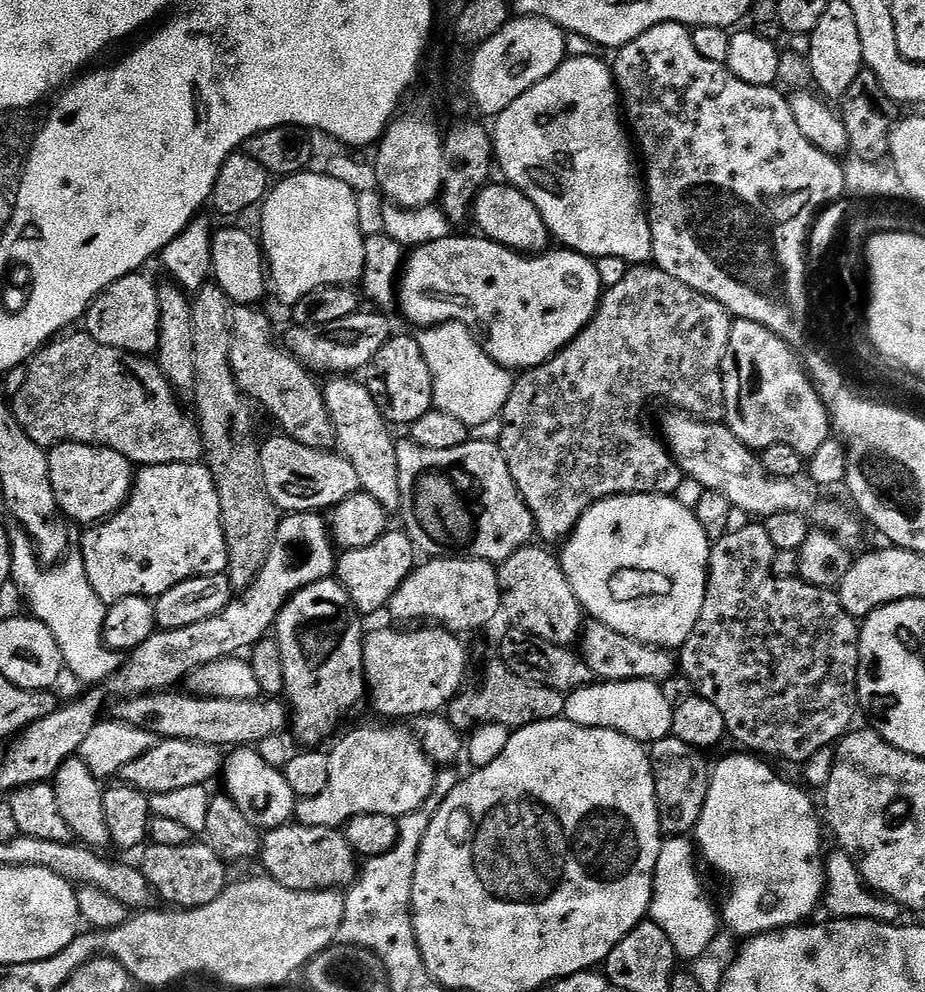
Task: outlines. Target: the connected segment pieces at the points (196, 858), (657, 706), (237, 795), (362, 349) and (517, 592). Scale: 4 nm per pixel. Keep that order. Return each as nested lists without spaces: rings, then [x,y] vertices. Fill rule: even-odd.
[[[193,842],[182,846],[152,844],[145,847],[143,852],[144,857],[138,861],[140,872],[145,876],[145,881],[153,893],[168,903],[165,905],[175,906],[180,910],[201,908],[214,902],[214,898],[218,898],[218,894],[222,894],[222,890],[230,882],[230,875],[224,869],[227,868],[226,862],[207,842]]]
[[[654,680],[593,682],[565,695],[563,719],[574,722],[574,726],[614,730],[642,745],[651,746],[669,736],[672,730],[674,704],[660,688],[663,687]]]
[[[252,746],[229,751],[222,769],[223,780],[223,791],[255,828],[281,828],[295,817],[298,797],[292,792],[285,773],[266,762],[263,751]]]
[[[361,310],[350,314],[350,318],[342,318],[342,322],[319,324],[313,328],[292,326],[283,343],[289,352],[313,374],[356,374],[368,367],[368,363],[394,335],[392,324],[385,313],[380,310]]]
[[[536,547],[519,548],[499,565],[500,607],[503,615],[508,615],[513,629],[529,632],[531,636],[537,636],[546,642],[554,642],[563,648],[575,645],[586,623],[584,607],[578,602],[566,578],[559,555],[547,547]]]

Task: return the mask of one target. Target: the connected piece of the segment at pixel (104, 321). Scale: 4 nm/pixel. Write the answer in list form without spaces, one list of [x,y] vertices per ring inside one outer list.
[[[132,273],[112,283],[92,301],[84,315],[84,330],[100,345],[114,346],[124,352],[148,356],[155,353],[160,329],[157,285],[145,273]]]

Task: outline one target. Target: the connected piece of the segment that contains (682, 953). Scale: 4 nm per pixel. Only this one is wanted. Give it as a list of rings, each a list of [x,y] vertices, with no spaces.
[[[673,836],[661,843],[656,877],[652,883],[650,918],[666,930],[666,938],[670,938],[681,961],[698,959],[715,942],[716,931],[722,928],[717,901],[715,904],[708,897],[708,888],[700,877],[699,867],[698,849],[691,839]]]

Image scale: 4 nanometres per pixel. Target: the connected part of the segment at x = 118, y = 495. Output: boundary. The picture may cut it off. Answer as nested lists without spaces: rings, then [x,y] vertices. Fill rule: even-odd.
[[[68,440],[64,444],[53,444],[47,453],[50,486],[54,486],[54,498],[69,521],[77,520],[83,526],[98,524],[127,502],[132,492],[134,466],[118,450]]]

